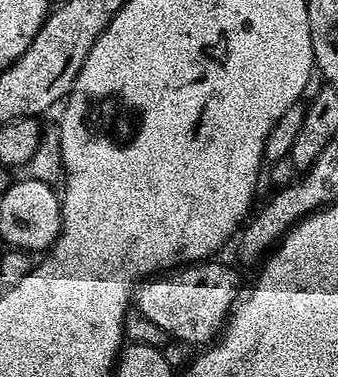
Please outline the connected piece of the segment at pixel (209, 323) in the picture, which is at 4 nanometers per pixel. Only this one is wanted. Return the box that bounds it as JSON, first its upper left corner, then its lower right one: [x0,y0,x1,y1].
[133,260,240,348]

